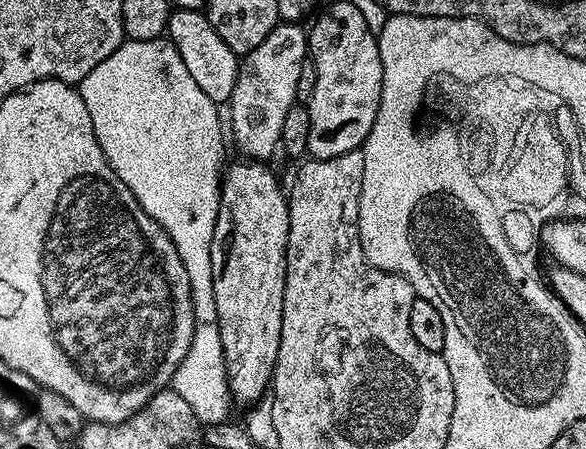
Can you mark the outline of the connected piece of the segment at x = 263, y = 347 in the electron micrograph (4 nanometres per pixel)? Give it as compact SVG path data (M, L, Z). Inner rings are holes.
M238 159L222 175L222 194L216 215L216 227L210 254L214 272L216 313L224 347L224 363L228 375L229 393L243 407L263 400L274 380L274 368L280 351L280 331L284 315L286 286L286 248L290 226L290 202L287 190L278 177L261 160Z

